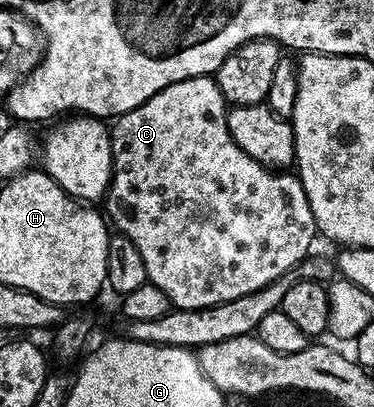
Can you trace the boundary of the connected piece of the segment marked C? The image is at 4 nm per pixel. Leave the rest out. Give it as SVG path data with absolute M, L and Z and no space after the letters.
M198 76L165 86L165 90L141 102L141 106L118 117L111 128L113 170L111 171L111 184L107 187L105 197L106 215L114 231L118 235L129 238L129 242L137 246L137 251L145 261L148 281L153 286L157 286L157 290L165 290L165 294L171 299L176 309L216 307L221 303L231 302L247 294L253 294L255 291L261 291L263 287L268 287L282 275L298 269L299 265L308 258L311 243L314 242L315 236L317 237L313 210L309 206L309 198L305 198L305 190L301 186L298 175L288 174L283 170L272 171L261 162L249 158L249 154L245 154L245 150L241 150L241 146L237 146L237 142L233 142L229 134L228 111L229 105L224 100L221 90L215 85L214 79L211 76Z

